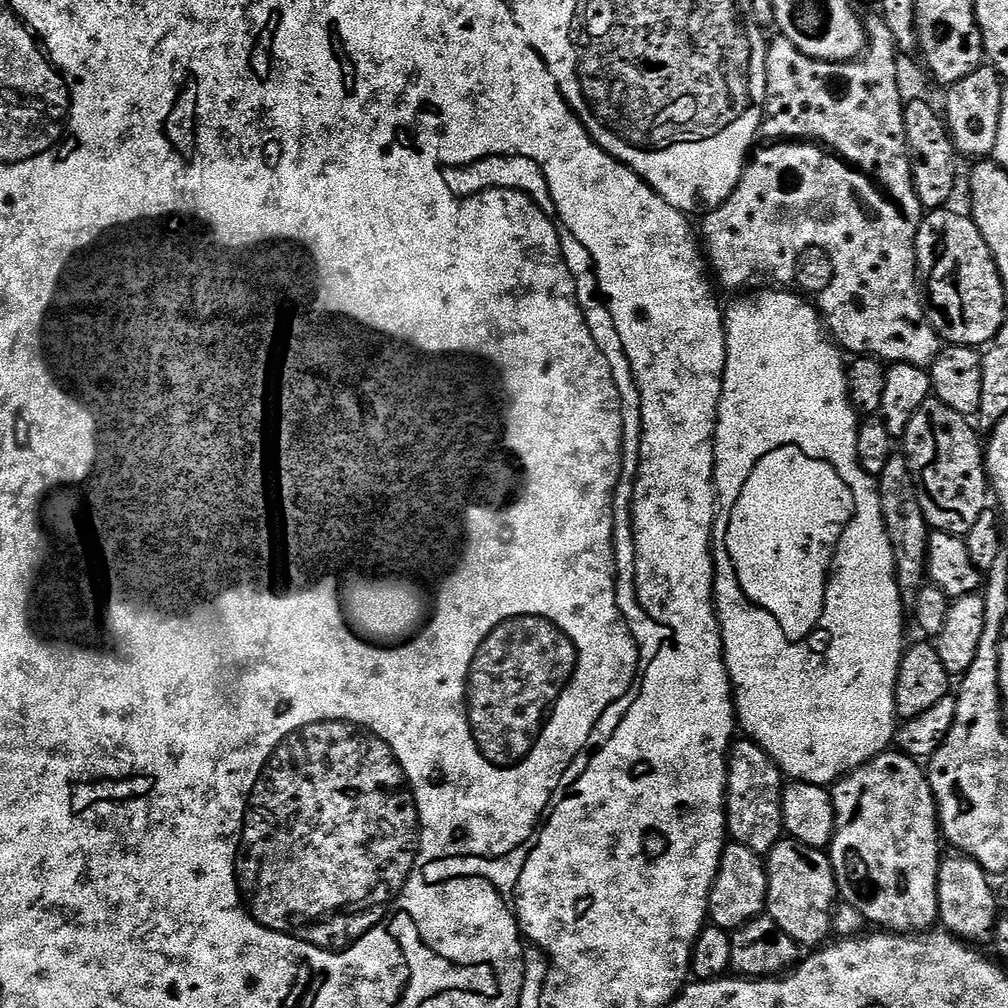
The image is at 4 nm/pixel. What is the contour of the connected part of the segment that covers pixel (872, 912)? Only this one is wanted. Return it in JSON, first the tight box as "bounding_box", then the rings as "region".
{"bounding_box":[830,750,942,934],"region":[[[889,750],[875,756],[873,760],[869,760],[860,768],[856,768],[848,773],[843,780],[837,780],[831,789],[832,801],[836,807],[836,837],[833,838],[830,845],[830,855],[832,858],[833,868],[840,870],[848,860],[848,855],[853,852],[862,863],[868,867],[868,880],[873,884],[872,892],[856,892],[856,888],[852,884],[841,883],[838,888],[839,895],[846,898],[847,903],[854,905],[858,910],[862,910],[865,921],[869,925],[879,926],[881,929],[894,932],[897,934],[924,934],[929,930],[927,928],[937,927],[940,918],[940,906],[938,900],[938,876],[940,870],[940,862],[942,859],[942,851],[940,852],[940,844],[942,845],[942,833],[940,830],[940,813],[936,811],[936,799],[932,797],[932,787],[928,781],[927,771],[923,767],[920,768],[915,759],[905,756],[899,750]]]}

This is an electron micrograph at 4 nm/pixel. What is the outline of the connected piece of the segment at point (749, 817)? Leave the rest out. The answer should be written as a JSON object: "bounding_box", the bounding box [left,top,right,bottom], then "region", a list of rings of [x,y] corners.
{"bounding_box":[728,738,786,854],"region":[[[740,738],[730,752],[728,770],[728,831],[737,844],[767,854],[778,841],[785,839],[782,800],[786,777],[753,740]]]}

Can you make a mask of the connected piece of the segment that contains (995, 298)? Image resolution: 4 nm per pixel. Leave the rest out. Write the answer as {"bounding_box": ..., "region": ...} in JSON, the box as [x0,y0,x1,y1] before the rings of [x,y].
{"bounding_box":[916,207,1006,349],"region":[[[947,207],[929,211],[920,222],[916,235],[916,267],[922,281],[922,296],[926,301],[928,320],[932,328],[941,338],[952,346],[979,349],[991,344],[998,330],[1006,323],[1004,316],[1004,296],[1006,289],[1002,286],[1002,278],[994,258],[990,254],[990,246],[986,246],[986,238],[978,230],[971,215],[960,212],[948,212]]]}

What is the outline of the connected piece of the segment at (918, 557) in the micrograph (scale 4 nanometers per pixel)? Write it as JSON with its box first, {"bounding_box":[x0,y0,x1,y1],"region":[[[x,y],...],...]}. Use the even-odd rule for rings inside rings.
{"bounding_box":[878,454,930,605],"region":[[[893,454],[886,462],[886,470],[878,478],[882,518],[888,531],[888,537],[896,559],[896,581],[904,597],[905,605],[915,605],[918,593],[929,583],[928,579],[928,538],[930,529],[928,520],[918,498],[916,479],[908,465],[908,458],[903,454]]]}

